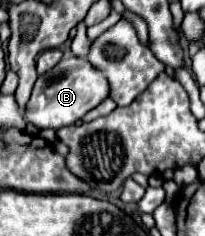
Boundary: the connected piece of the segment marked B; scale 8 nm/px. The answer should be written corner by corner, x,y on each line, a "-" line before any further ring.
65,57
59,61
59,65
55,65
55,69
37,77
31,97
23,109
23,119
37,129
67,127
81,119
89,109
97,107
105,97
109,97
107,79
97,69
91,69
87,59

